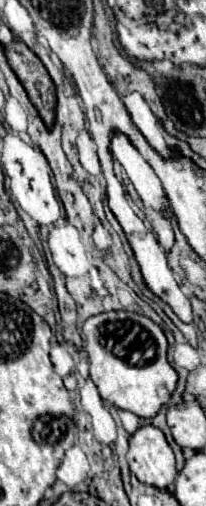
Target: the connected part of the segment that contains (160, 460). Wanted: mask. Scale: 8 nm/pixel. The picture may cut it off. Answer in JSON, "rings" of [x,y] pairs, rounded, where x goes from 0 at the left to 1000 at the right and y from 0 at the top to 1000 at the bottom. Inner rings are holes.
{"rings":[[[694,842],[626,866],[617,913],[636,937],[714,960],[811,968],[850,953],[859,925],[840,889],[801,858],[752,842]]]}

